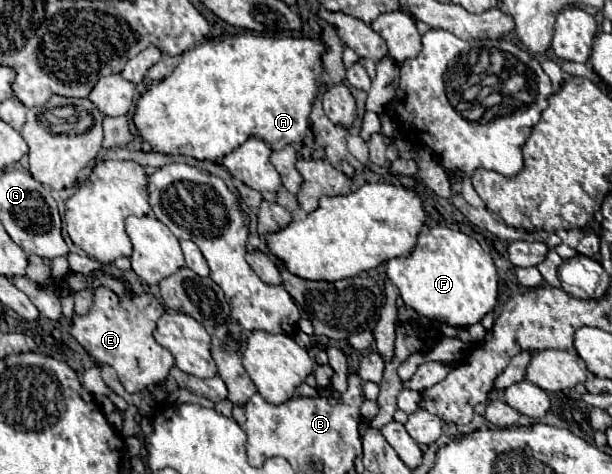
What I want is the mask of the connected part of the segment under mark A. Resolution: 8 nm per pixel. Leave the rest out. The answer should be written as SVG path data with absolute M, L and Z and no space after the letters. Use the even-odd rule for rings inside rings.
M235 34L225 40L207 40L187 50L179 66L161 82L155 82L135 104L135 126L143 140L147 140L155 152L183 154L197 160L219 162L229 152L239 148L249 138L259 138L269 144L271 150L281 150L287 144L301 142L309 128L309 114L313 100L323 84L321 56L327 46L321 38L305 36L259 36L259 34Z

